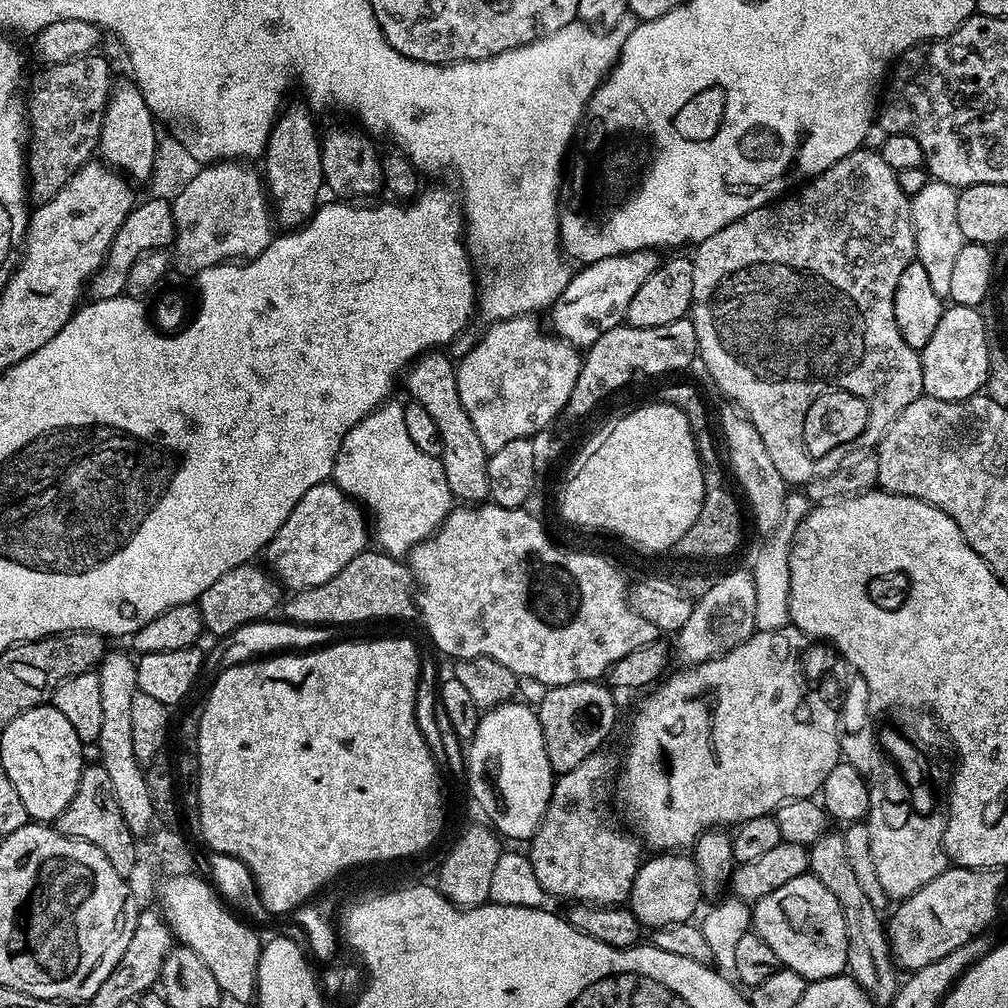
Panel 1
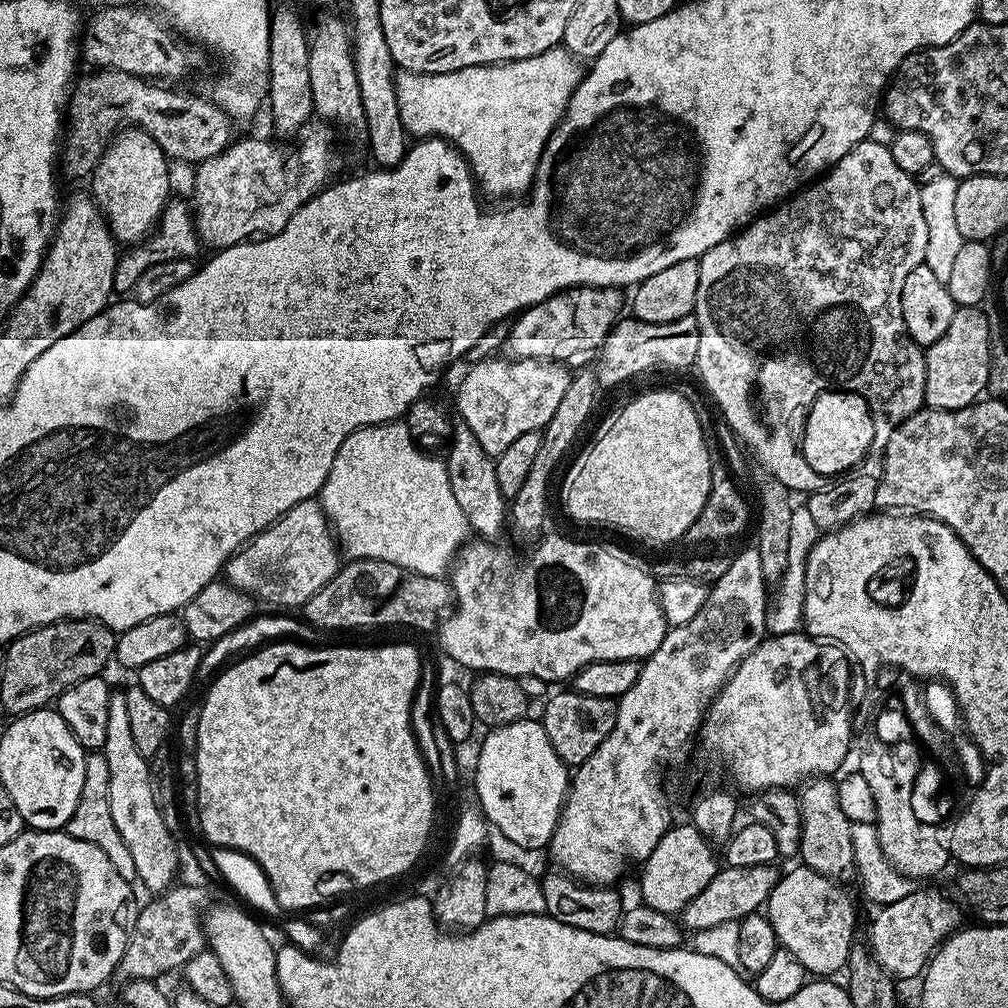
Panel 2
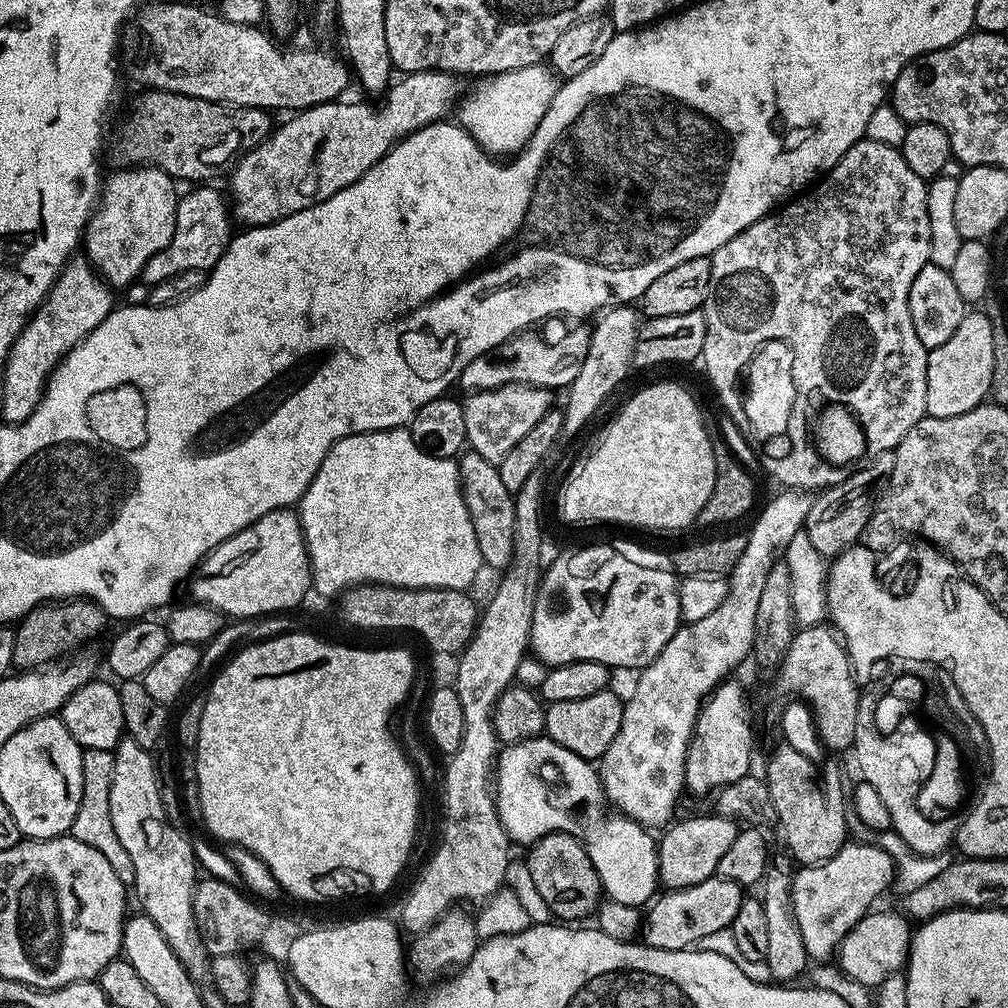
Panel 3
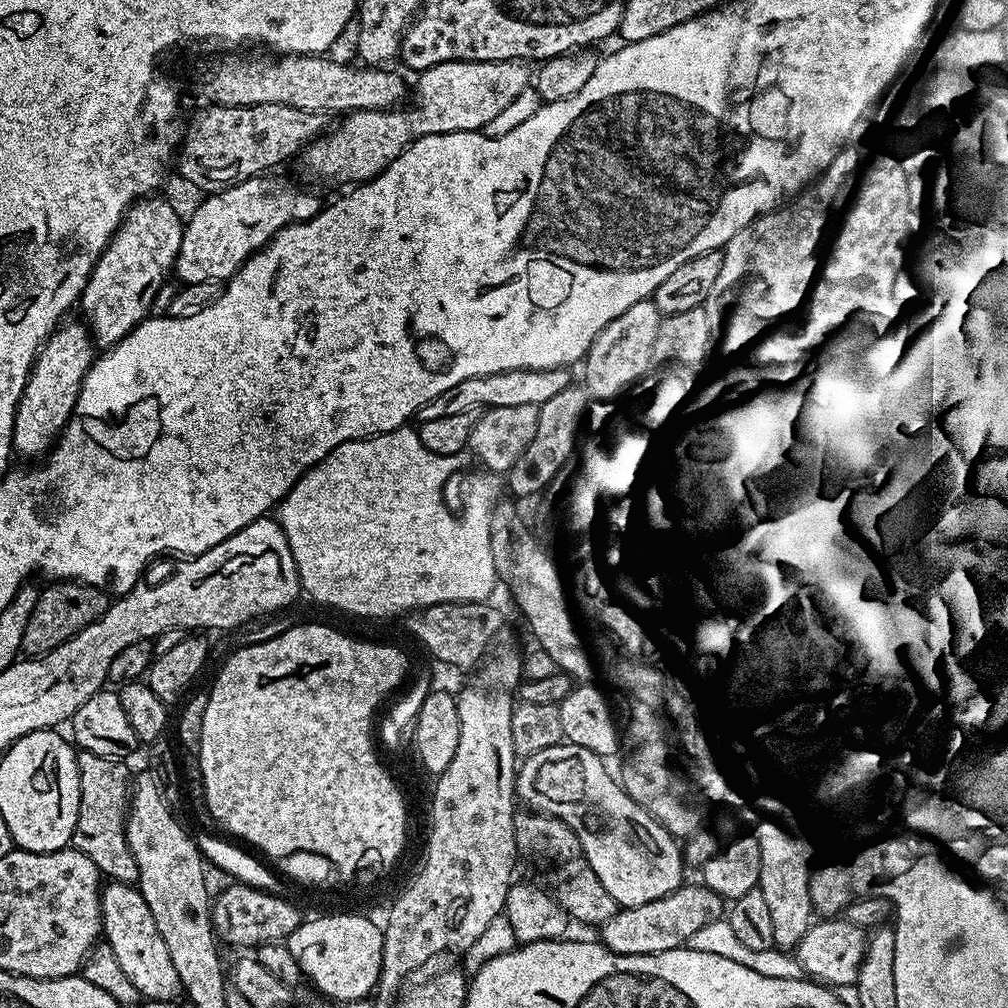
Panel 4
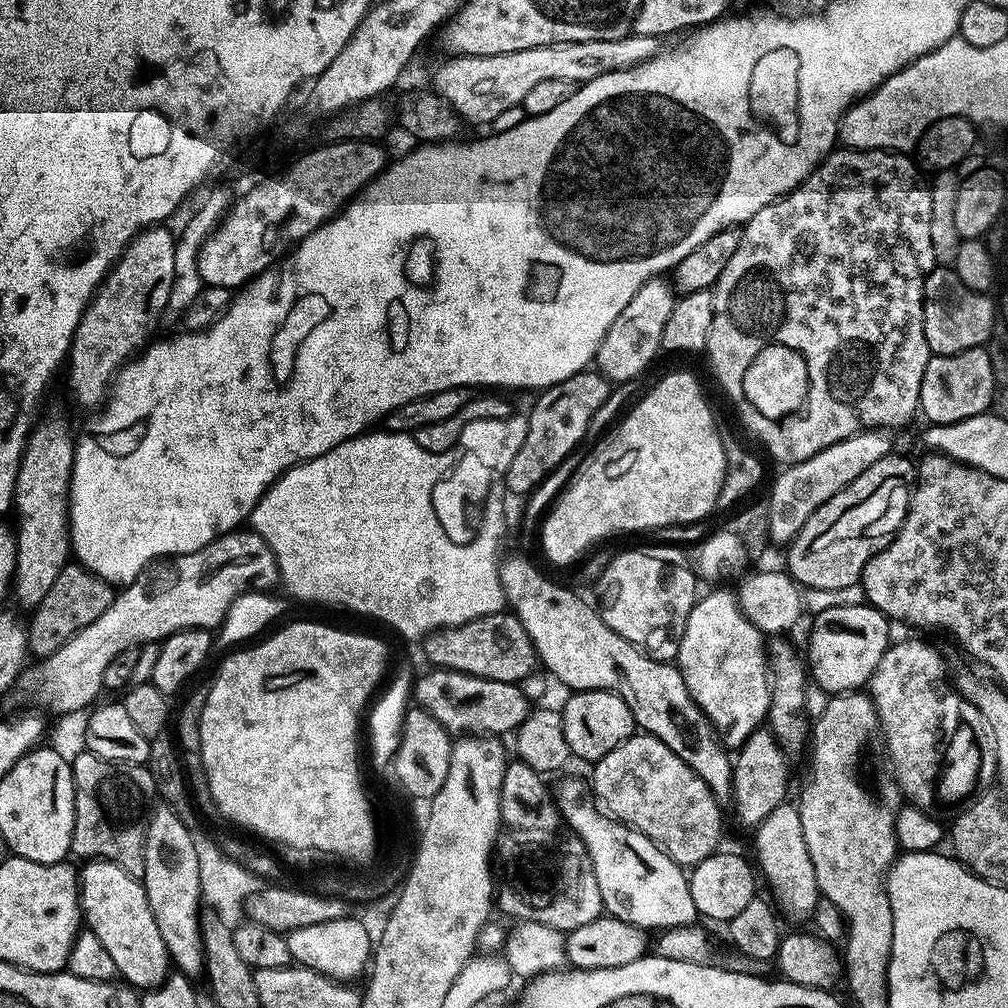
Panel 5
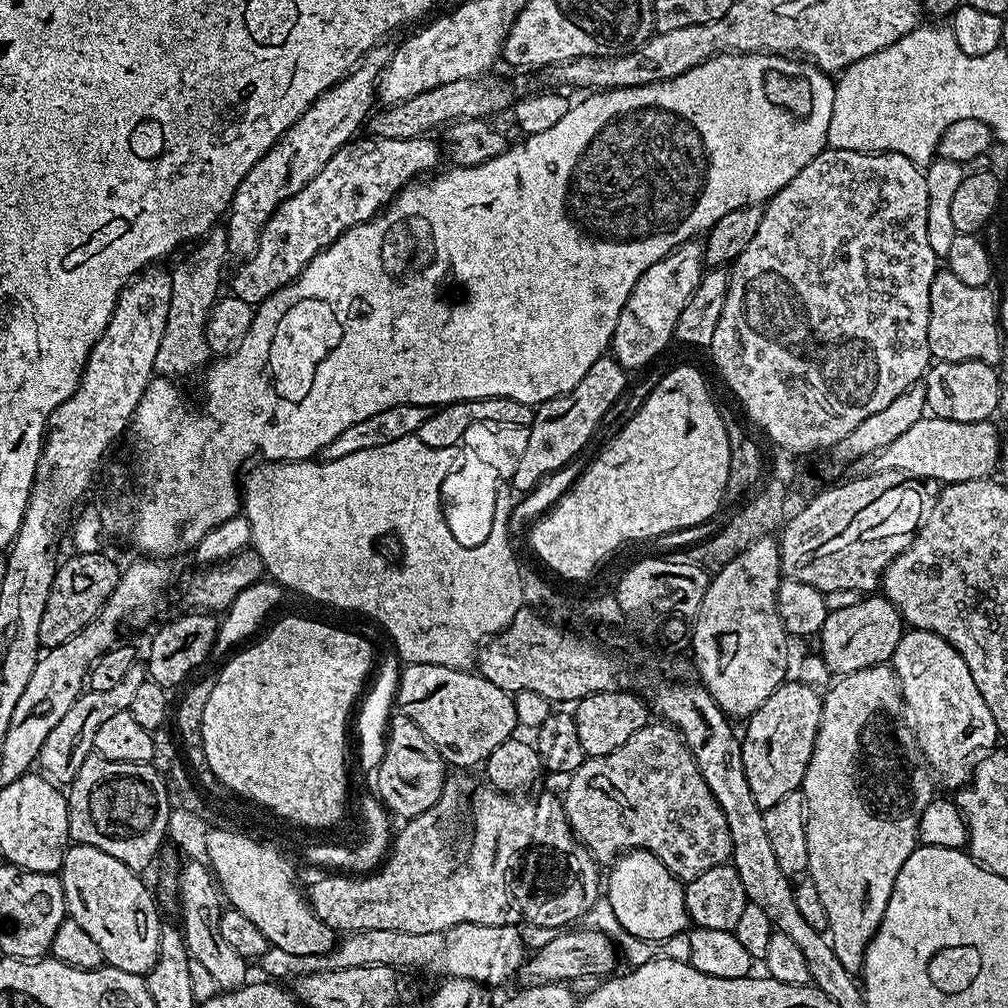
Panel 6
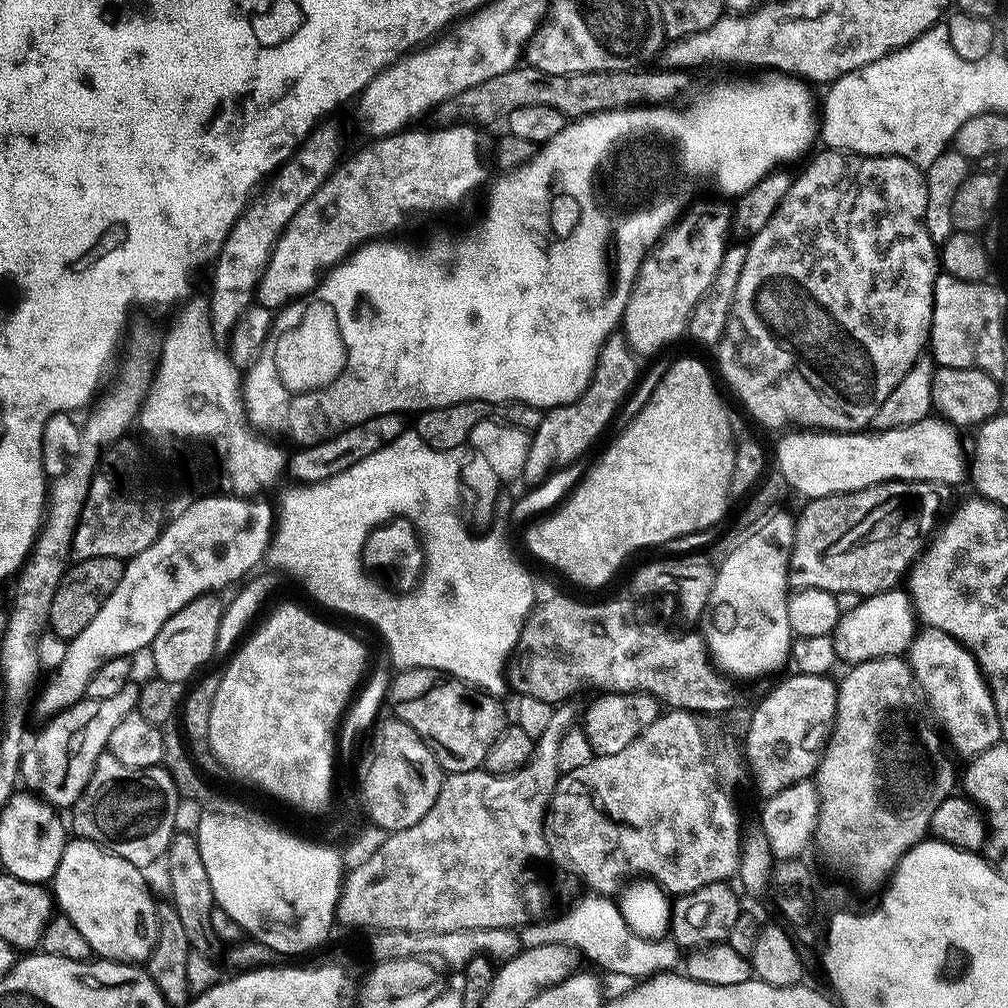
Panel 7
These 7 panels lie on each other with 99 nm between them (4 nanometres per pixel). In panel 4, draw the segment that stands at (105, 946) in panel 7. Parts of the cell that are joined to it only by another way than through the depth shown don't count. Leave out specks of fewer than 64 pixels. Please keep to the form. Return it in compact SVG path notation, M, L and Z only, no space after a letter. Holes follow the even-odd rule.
M105 883L100 893L100 922L103 939L114 950L118 966L122 966L126 978L134 982L144 1000L175 1000L181 995L178 970L170 962L170 950L162 942L158 926L154 926L154 914L150 914L150 906L146 906L139 887Z

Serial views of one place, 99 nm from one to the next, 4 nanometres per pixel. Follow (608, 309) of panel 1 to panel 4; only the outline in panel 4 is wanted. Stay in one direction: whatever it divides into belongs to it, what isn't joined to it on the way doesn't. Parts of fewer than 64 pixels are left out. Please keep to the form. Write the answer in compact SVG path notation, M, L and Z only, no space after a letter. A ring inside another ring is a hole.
M547 368L541 372L538 370L514 370L513 372L498 372L493 376L466 378L462 382L458 382L458 386L438 394L438 398L426 402L418 409L418 416L420 420L429 420L430 418L446 418L446 414L462 414L462 410L487 410L498 406L539 406L550 402L550 398L554 398L554 394L558 394L558 390L566 390L570 387L568 374L570 374L568 368Z

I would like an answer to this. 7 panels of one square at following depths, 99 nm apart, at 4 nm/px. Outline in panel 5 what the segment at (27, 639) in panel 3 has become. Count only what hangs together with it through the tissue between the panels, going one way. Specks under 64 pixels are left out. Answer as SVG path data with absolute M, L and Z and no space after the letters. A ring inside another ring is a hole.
M79 562L67 564L62 574L58 574L54 586L50 586L46 598L42 598L42 602L31 613L32 620L30 616L27 621L29 653L36 658L54 654L66 642L70 642L74 634L86 630L94 618L100 617L110 607L110 602L114 602L116 593L117 589L113 585L107 584L88 568L83 568Z

